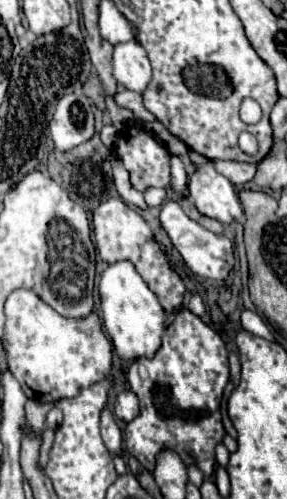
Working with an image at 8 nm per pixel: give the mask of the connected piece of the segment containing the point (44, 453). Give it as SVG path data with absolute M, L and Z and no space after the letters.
M45 430L43 432L43 444L41 444L41 460L39 460L39 466L41 468L45 468L47 466L47 462L49 462L49 450L51 450L51 446L53 446L53 430Z

